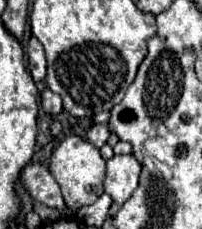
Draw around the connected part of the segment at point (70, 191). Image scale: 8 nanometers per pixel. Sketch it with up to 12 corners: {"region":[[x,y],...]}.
{"region":[[77,135],[63,139],[49,171],[77,211],[103,195],[105,161]]}

